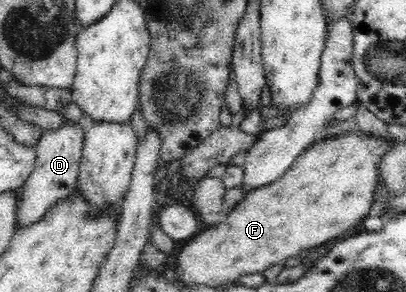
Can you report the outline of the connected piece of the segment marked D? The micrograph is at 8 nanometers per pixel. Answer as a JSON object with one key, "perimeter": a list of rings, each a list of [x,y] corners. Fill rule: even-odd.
{"perimeter":[[[67,119],[65,124],[57,127],[57,130],[44,130],[37,142],[37,163],[33,173],[25,180],[25,185],[22,188],[22,200],[18,205],[17,210],[17,230],[22,229],[24,226],[29,226],[33,222],[40,221],[45,214],[45,211],[49,210],[55,202],[59,202],[61,198],[67,198],[69,194],[72,194],[77,186],[77,178],[80,176],[82,151],[84,148],[84,130],[83,126],[77,121],[70,122]]]}

